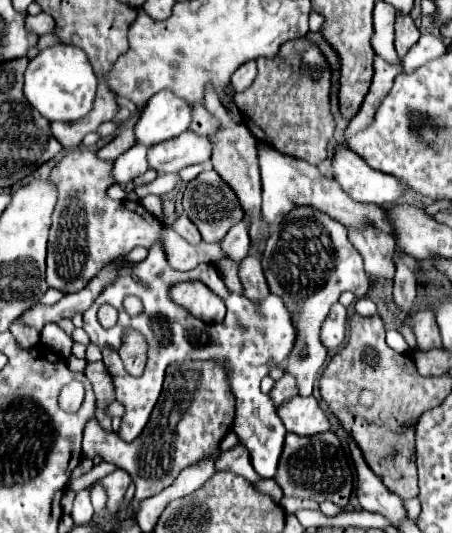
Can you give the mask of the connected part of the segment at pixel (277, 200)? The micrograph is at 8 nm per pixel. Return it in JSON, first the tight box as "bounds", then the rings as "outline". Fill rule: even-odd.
{"bounds":[258,141,390,233],"outline":[[[339,141],[330,144],[330,156],[320,165],[314,167],[314,165],[302,161],[302,159],[282,155],[276,149],[272,149],[272,147],[266,149],[266,147],[262,147],[262,143],[258,143],[258,165],[260,165],[260,177],[262,177],[262,217],[268,223],[282,221],[282,217],[286,213],[290,213],[290,209],[294,209],[296,205],[308,205],[312,209],[320,209],[322,213],[330,213],[332,219],[340,221],[346,227],[360,227],[364,223],[374,223],[382,231],[390,233],[388,219],[384,219],[384,209],[380,209],[376,205],[356,203],[334,181],[332,159],[334,149],[338,145]]]}

